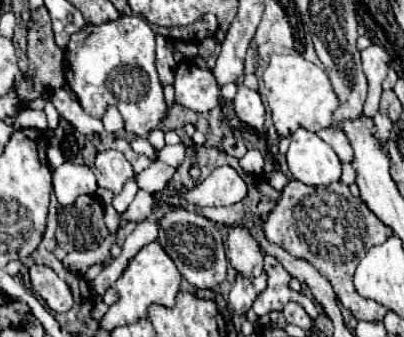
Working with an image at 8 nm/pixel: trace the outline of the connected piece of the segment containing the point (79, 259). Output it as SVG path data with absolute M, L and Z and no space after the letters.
M117 232L115 234L109 234L103 244L91 252L69 252L63 260L63 266L75 274L83 274L91 264L97 264L97 262L103 262L107 256L109 256L109 250L111 246L115 244L117 240Z

